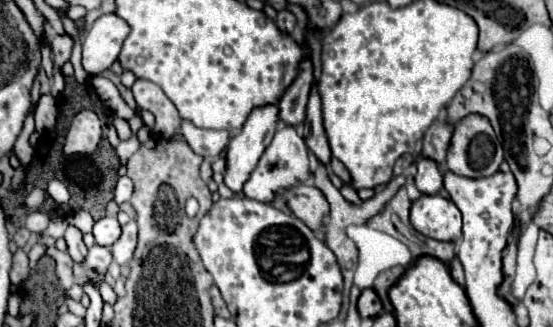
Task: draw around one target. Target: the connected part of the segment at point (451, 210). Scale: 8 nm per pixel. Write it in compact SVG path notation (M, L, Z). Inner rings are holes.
M441 194L421 196L411 206L411 224L427 238L455 242L461 238L461 212Z

